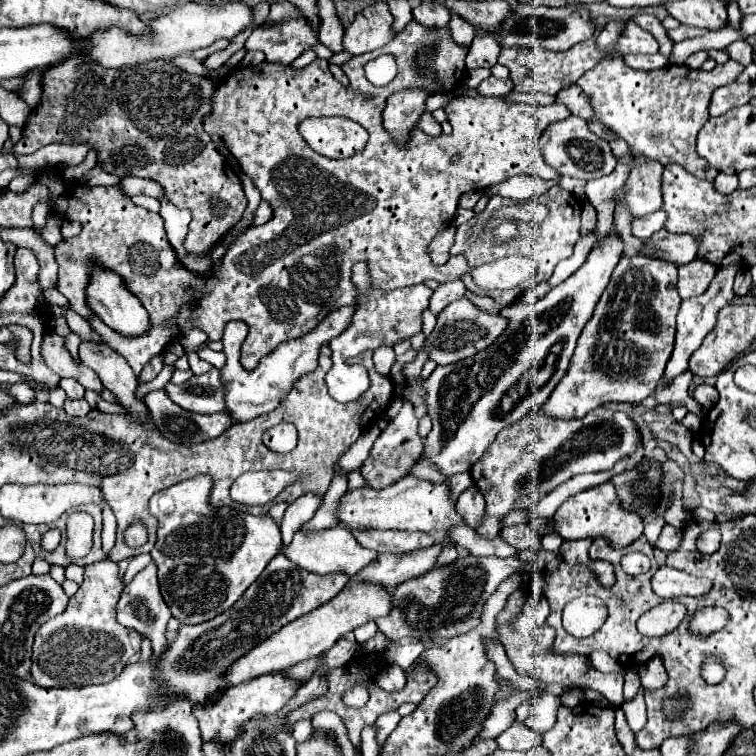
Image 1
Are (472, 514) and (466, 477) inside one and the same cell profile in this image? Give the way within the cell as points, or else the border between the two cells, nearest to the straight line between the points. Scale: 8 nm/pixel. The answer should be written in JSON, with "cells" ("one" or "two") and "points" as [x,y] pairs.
{"cells":"two","points":[[457,501],[458,497],[460,497],[460,493],[466,491],[468,487],[475,486]]}

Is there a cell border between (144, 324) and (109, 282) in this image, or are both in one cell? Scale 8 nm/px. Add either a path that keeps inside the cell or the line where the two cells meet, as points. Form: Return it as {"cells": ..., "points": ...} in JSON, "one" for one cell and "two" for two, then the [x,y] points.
{"cells":"one","points":[[128,310]]}

